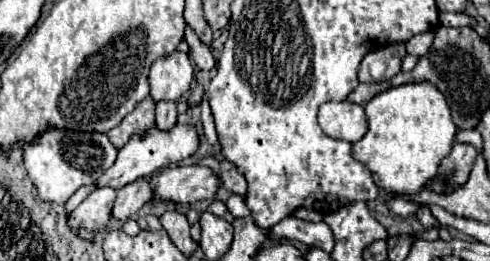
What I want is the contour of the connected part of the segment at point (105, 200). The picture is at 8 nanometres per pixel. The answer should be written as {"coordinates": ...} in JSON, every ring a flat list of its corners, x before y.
{"coordinates":[[98,187,94,189,72,213,70,213,70,227,84,239,92,239,96,231,100,231,114,207,116,189,112,187]]}

